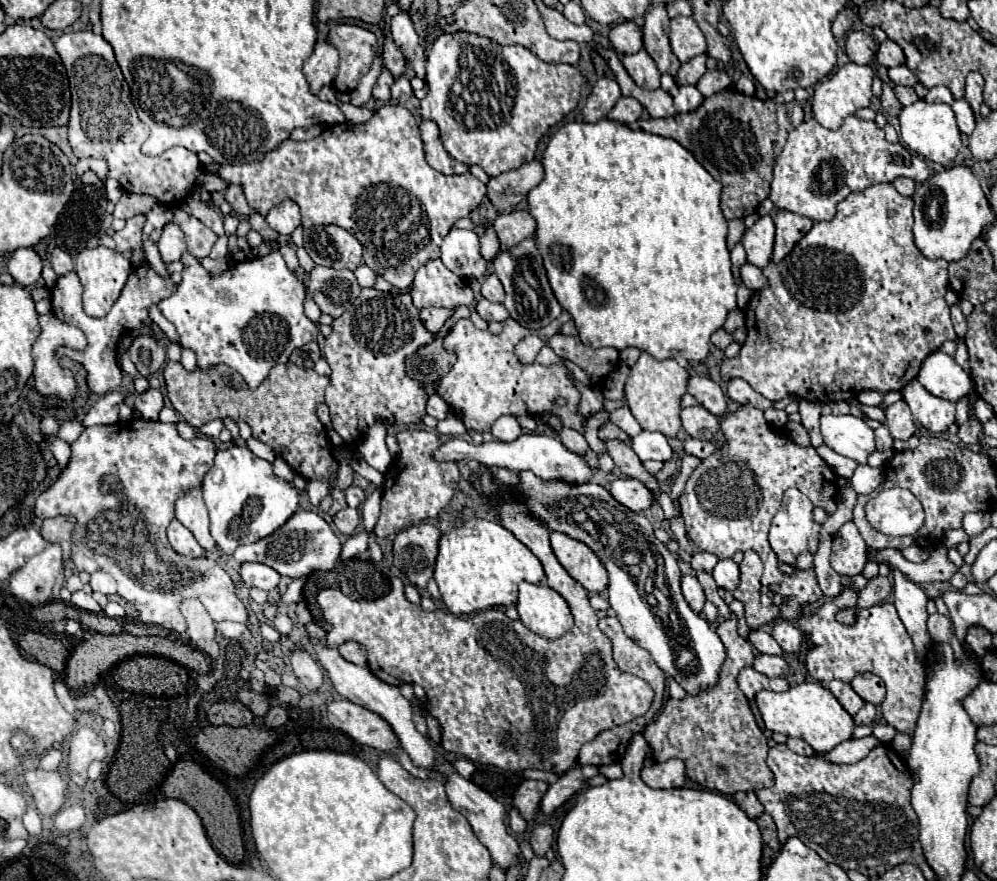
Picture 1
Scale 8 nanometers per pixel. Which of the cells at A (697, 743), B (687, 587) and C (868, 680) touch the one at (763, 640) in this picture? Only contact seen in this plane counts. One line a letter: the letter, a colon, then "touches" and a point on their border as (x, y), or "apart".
A: touches (752, 645)
B: apart
C: apart

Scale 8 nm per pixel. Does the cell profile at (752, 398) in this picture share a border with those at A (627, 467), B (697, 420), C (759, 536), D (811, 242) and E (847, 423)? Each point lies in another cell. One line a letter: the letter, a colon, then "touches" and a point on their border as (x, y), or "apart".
A: apart
B: apart
C: touches (753, 406)
D: touches (750, 386)
E: apart

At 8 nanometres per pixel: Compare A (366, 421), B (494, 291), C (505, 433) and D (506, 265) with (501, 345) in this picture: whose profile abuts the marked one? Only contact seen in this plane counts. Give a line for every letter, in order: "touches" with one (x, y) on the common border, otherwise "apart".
A: touches (454, 325)
B: apart
C: touches (501, 416)
D: touches (518, 323)

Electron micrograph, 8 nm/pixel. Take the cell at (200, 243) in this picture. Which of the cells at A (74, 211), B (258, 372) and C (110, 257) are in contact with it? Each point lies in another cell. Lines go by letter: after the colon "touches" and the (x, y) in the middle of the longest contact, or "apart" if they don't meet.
A: apart
B: touches (192, 255)
C: apart

